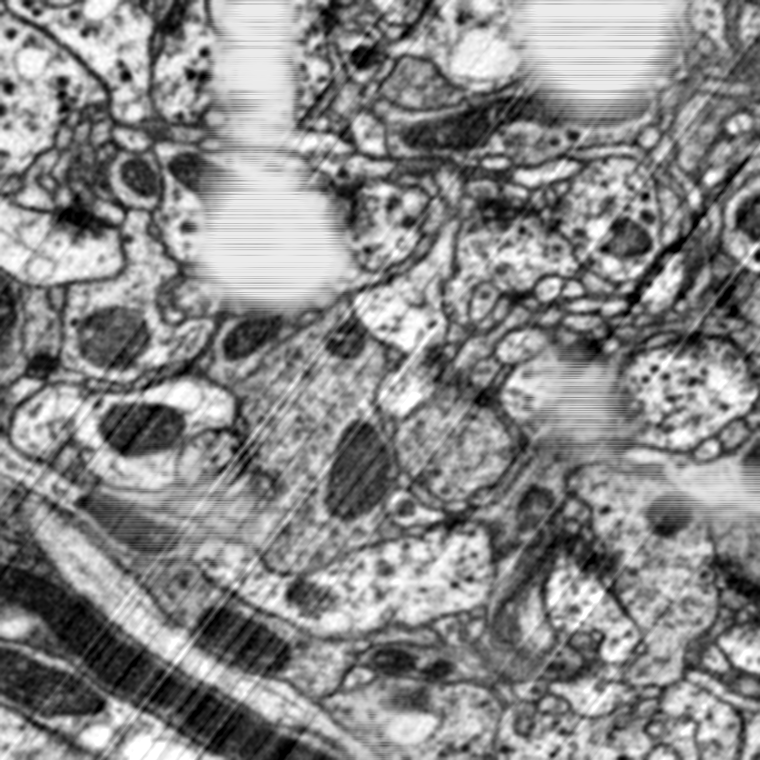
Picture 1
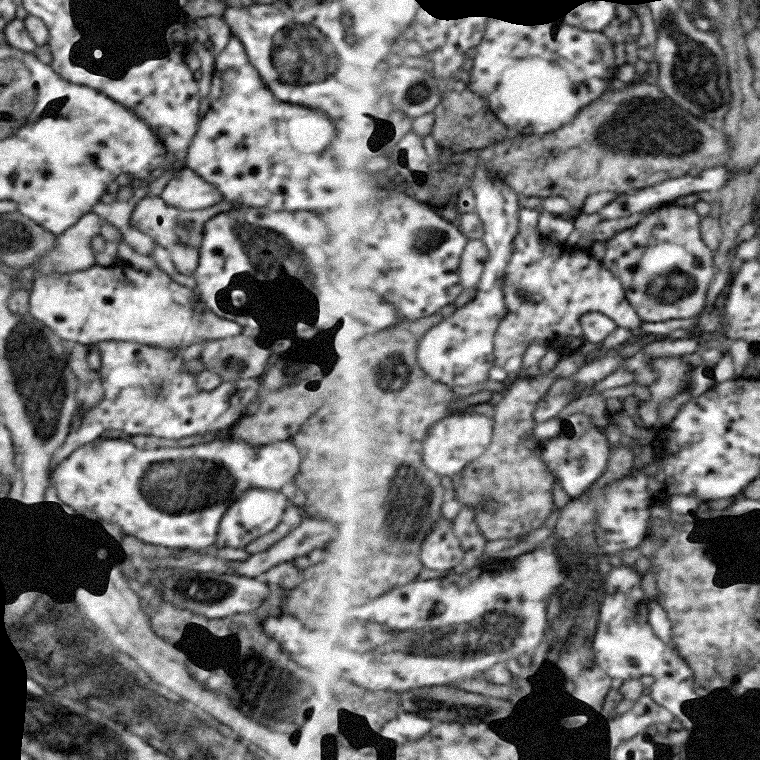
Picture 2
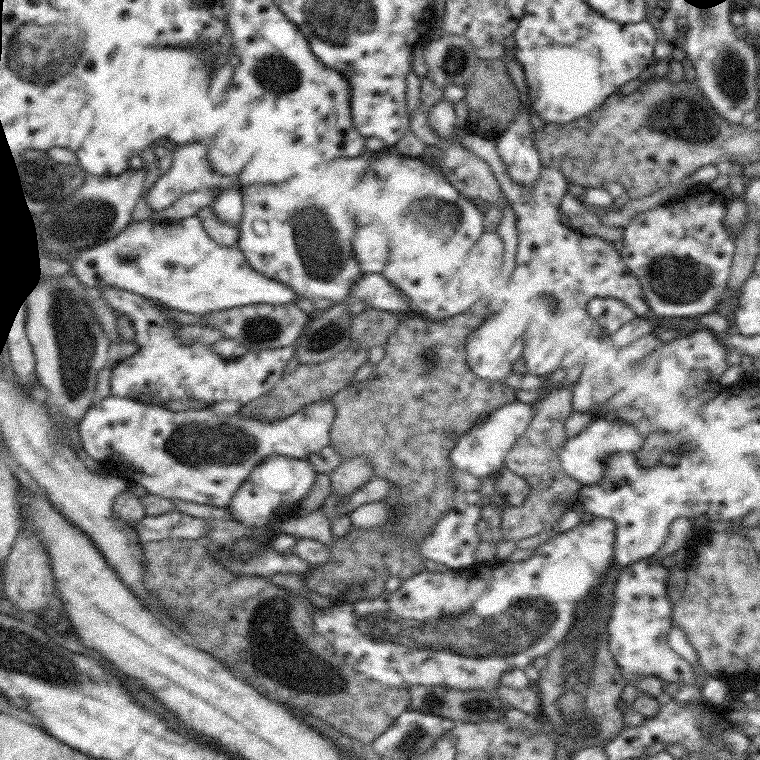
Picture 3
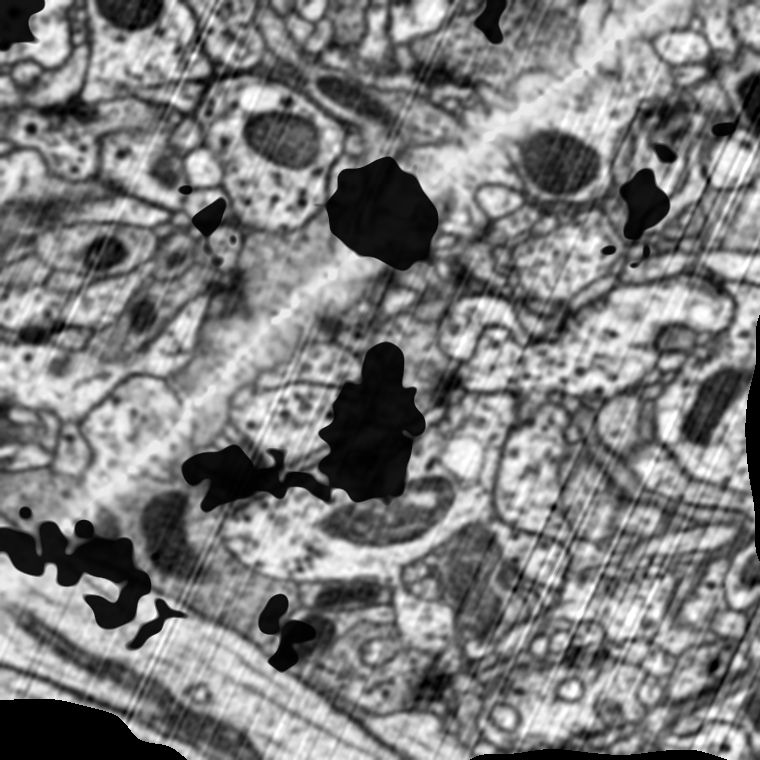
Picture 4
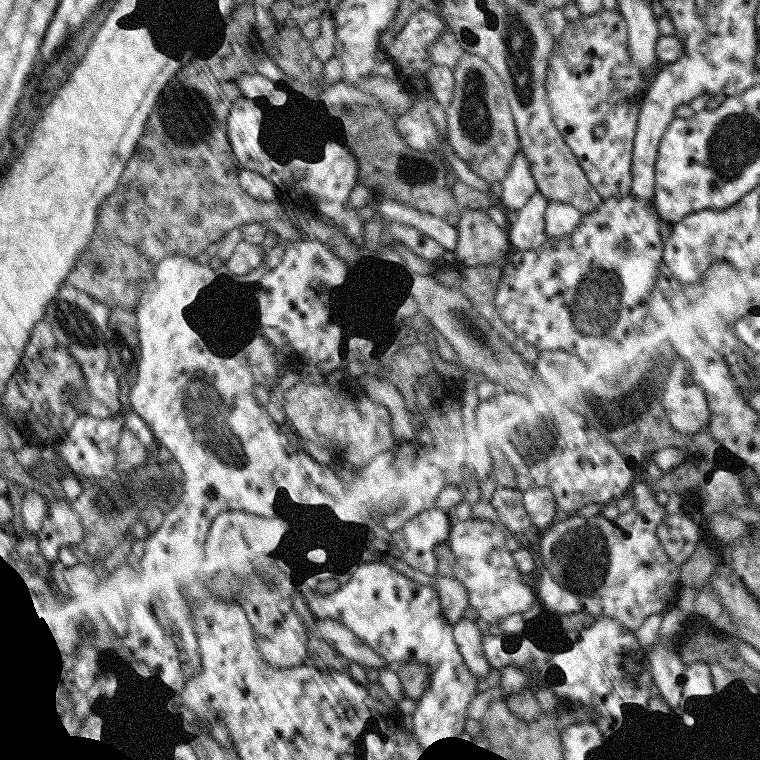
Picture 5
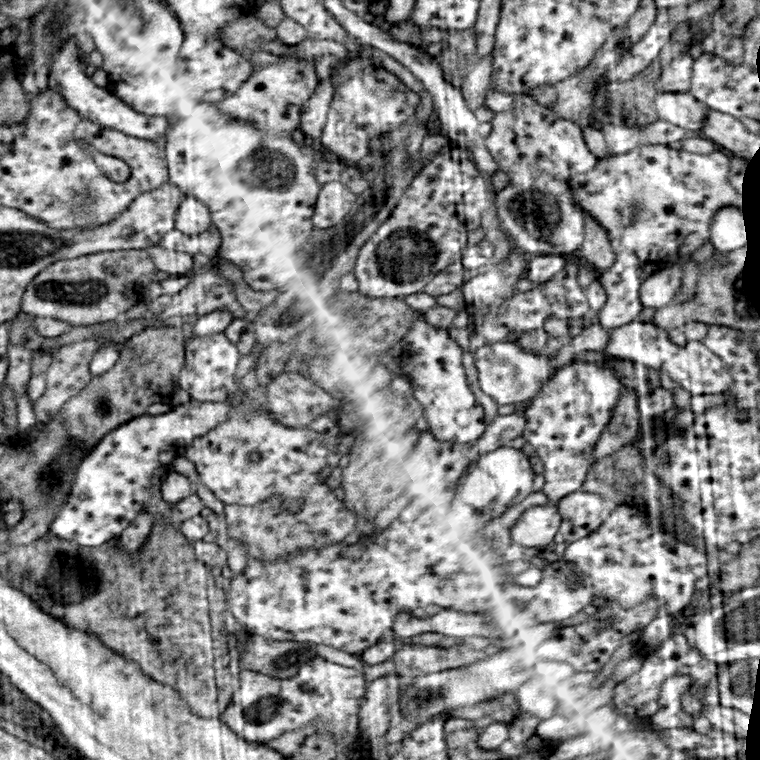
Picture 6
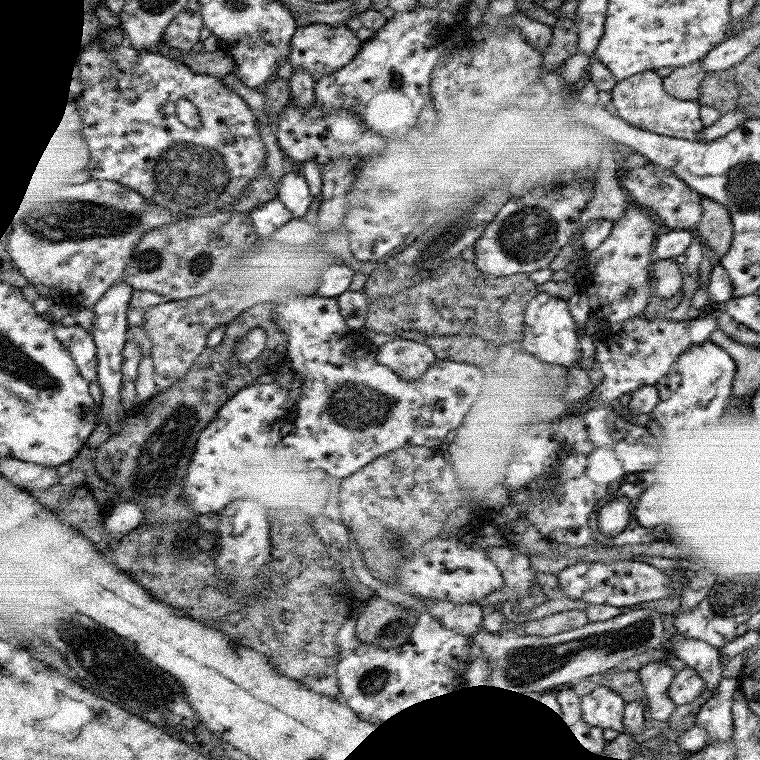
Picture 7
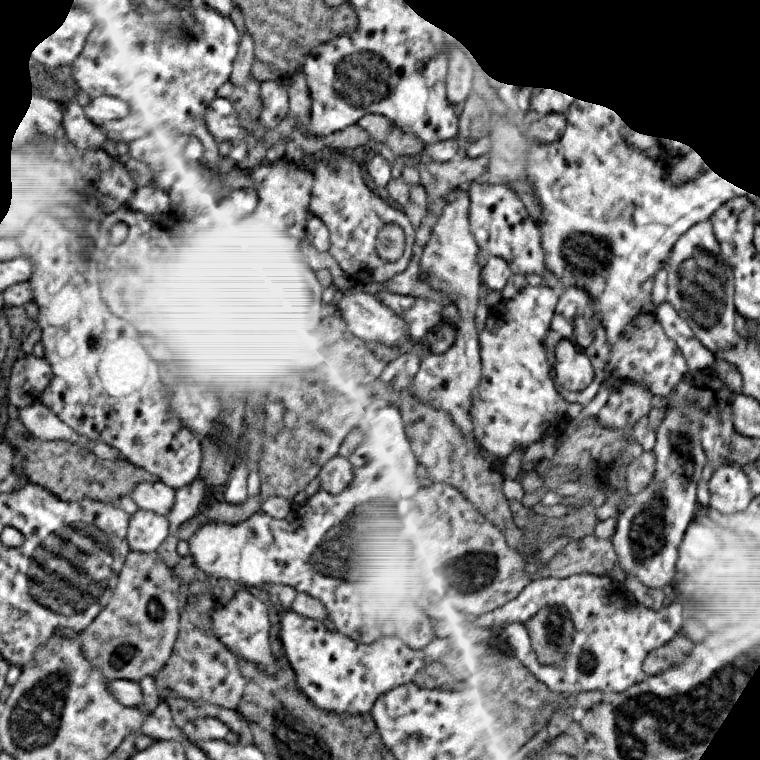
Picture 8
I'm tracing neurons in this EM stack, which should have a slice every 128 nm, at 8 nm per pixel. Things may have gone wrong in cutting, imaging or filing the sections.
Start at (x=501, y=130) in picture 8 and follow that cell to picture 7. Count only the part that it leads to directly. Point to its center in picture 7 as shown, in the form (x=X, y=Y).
(x=755, y=364)

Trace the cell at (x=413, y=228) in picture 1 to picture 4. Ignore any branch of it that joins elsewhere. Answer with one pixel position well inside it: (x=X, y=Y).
(x=277, y=146)

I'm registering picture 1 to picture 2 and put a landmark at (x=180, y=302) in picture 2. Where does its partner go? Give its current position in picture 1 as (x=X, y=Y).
(x=132, y=246)

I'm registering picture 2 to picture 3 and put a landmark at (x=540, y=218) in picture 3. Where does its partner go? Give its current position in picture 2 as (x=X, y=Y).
(x=517, y=233)

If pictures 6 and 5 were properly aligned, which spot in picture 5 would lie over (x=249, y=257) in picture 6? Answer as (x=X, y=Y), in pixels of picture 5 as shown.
(x=518, y=270)

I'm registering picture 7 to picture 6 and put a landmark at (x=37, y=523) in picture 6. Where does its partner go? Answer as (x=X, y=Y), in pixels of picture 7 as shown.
(x=152, y=494)

